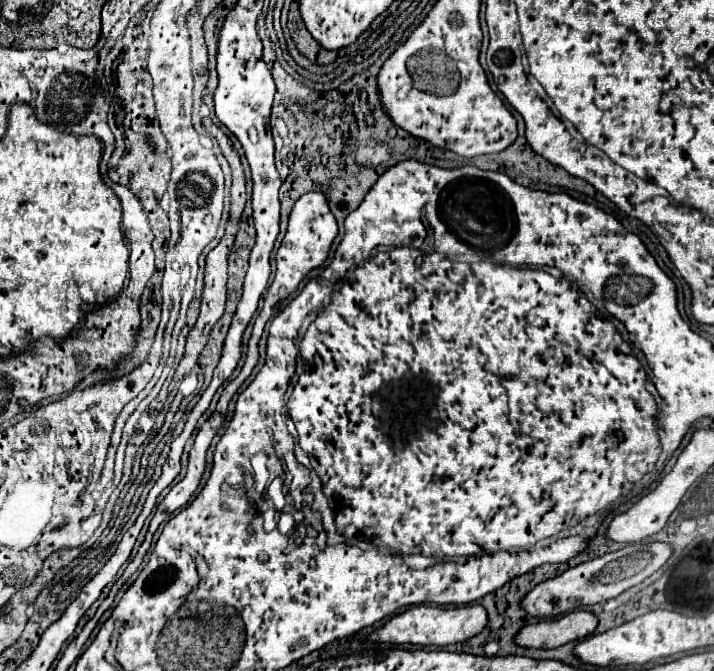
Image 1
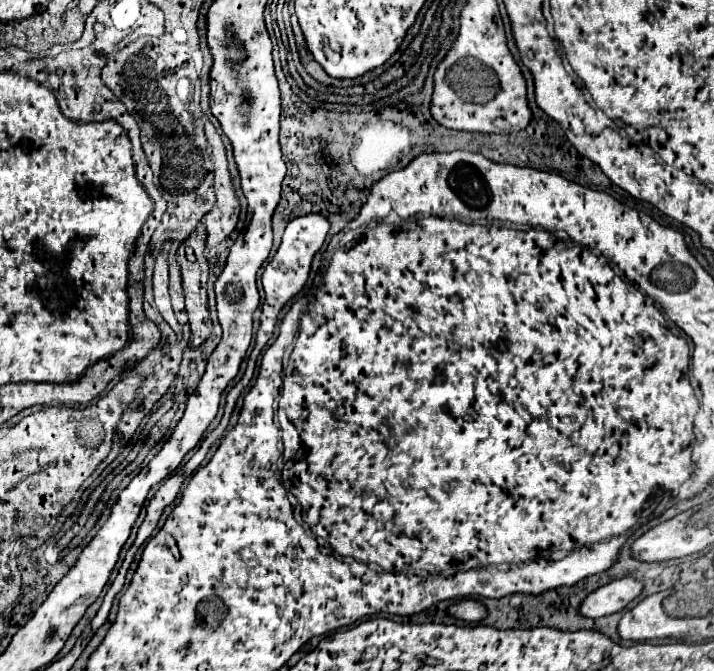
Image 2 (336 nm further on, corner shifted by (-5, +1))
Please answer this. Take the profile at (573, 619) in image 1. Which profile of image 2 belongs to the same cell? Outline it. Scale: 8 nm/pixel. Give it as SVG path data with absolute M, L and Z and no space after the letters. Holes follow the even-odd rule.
M634 577L614 579L602 585L600 589L596 589L594 593L590 593L580 607L580 613L592 619L612 615L624 609L632 599L636 599L642 593L642 589L644 585L640 579L634 579Z

